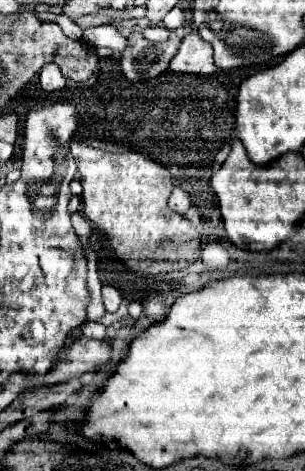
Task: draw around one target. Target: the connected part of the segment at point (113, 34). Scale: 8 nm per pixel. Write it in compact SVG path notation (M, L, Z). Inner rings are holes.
M101 25L83 31L83 41L89 41L93 47L109 47L115 53L123 53L127 37L115 25Z

